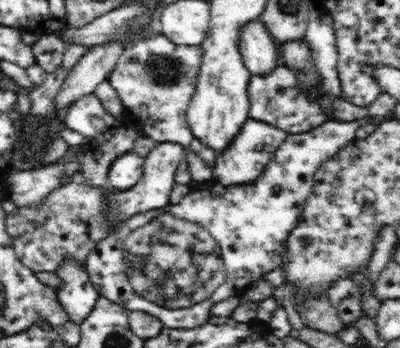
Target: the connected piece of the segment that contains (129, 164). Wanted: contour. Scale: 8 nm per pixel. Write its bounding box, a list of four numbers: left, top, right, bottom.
[108,151,144,191]

